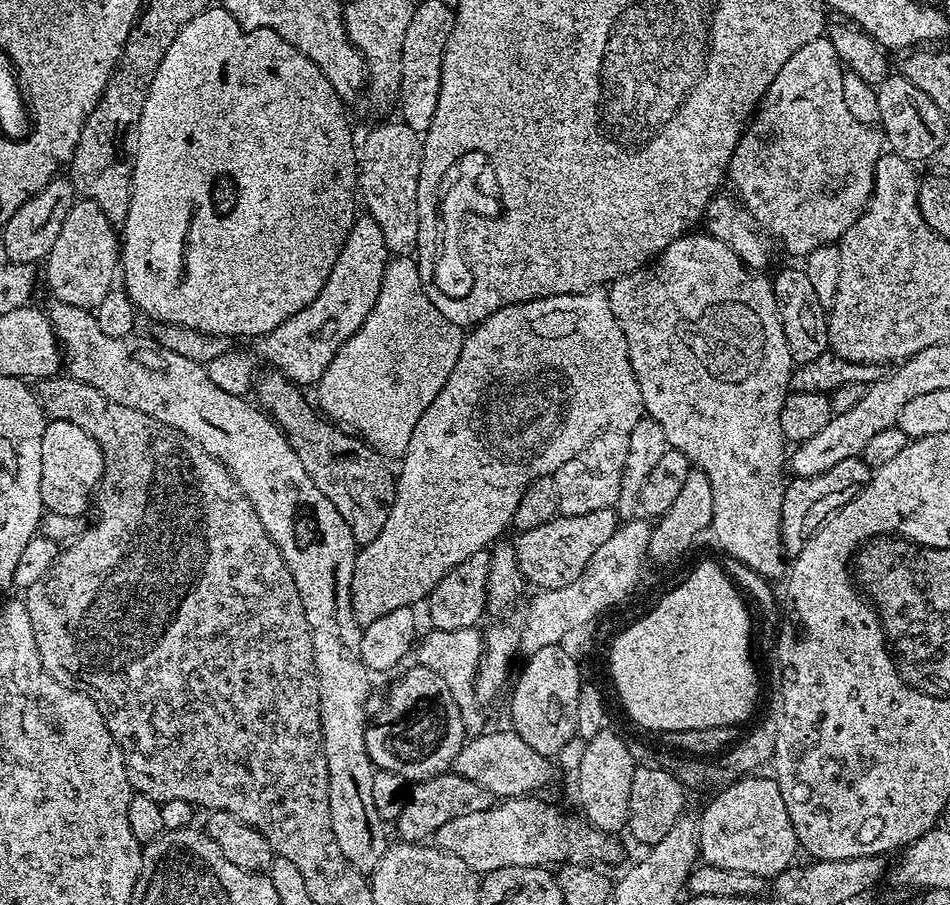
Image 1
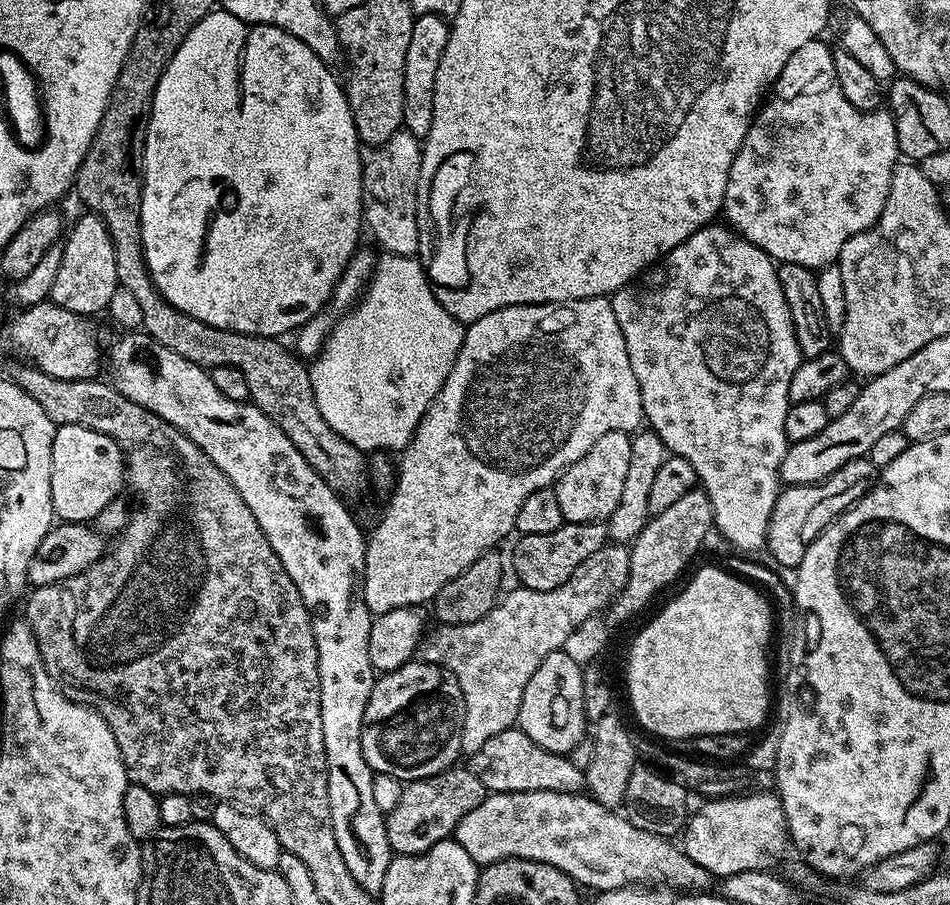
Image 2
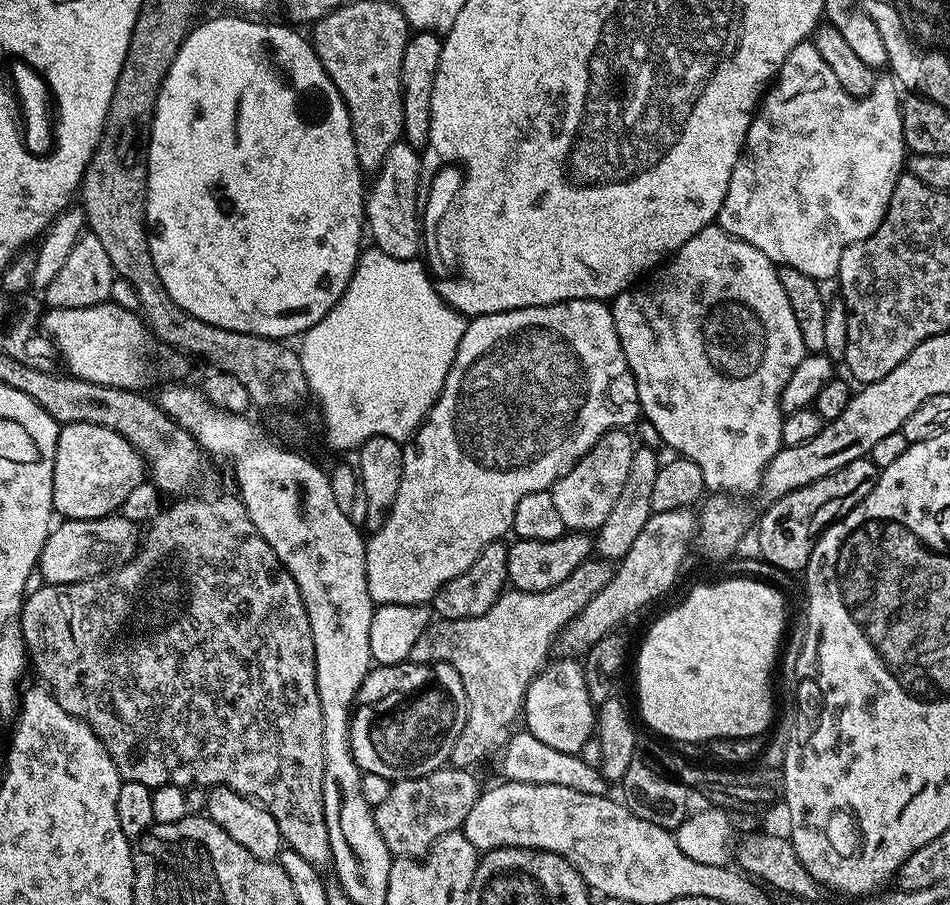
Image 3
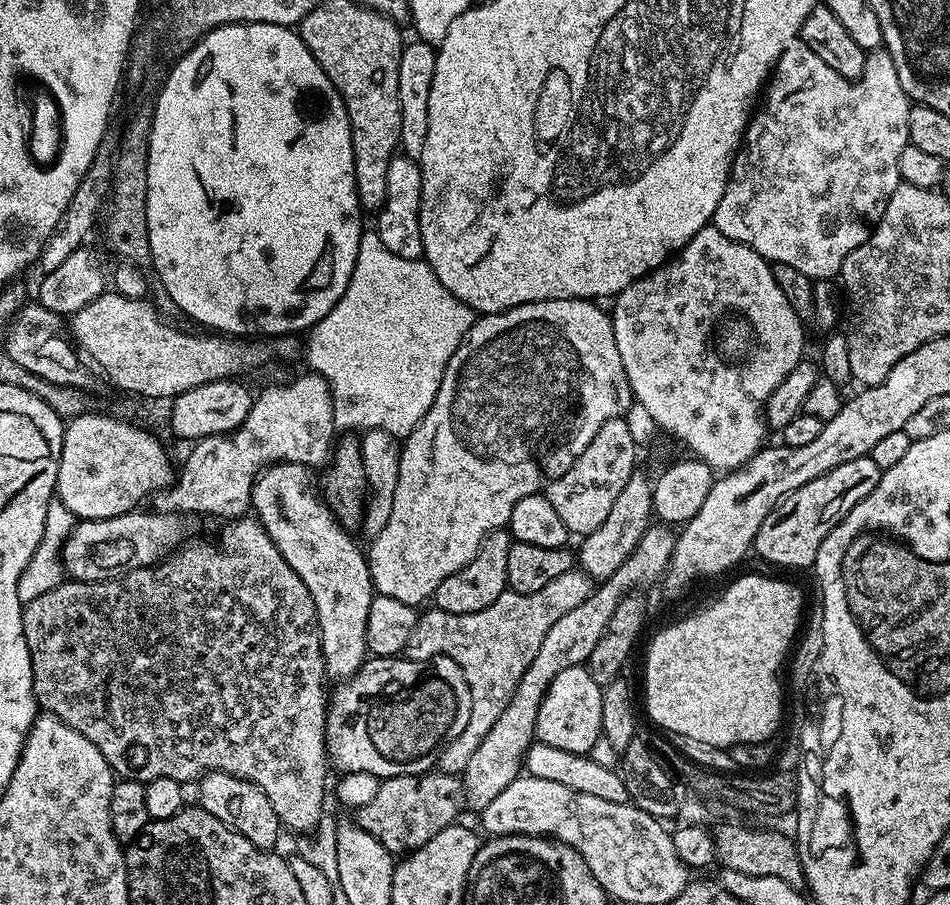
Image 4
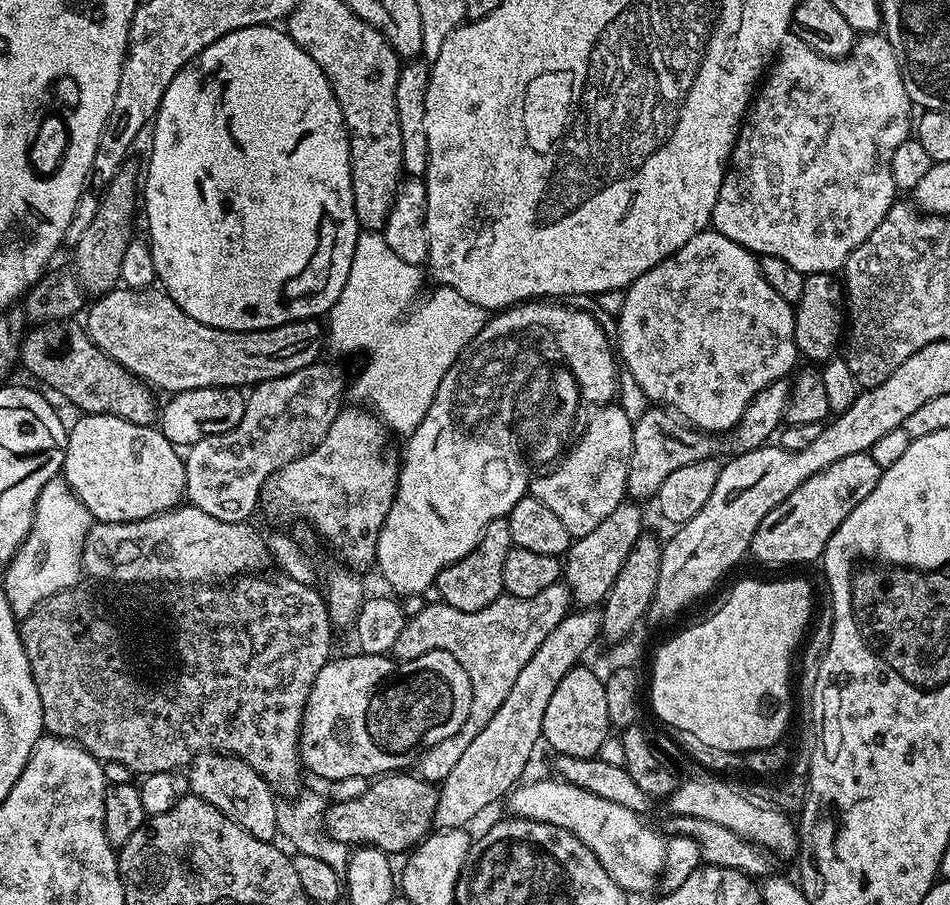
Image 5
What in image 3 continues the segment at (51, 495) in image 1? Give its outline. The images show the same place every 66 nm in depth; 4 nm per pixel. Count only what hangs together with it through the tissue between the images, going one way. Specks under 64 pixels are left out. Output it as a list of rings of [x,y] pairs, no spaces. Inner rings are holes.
[[[90,422],[65,424],[61,427],[54,454],[52,506],[57,517],[65,520],[97,520],[120,510],[130,492],[146,480],[144,458],[130,441],[106,426]]]

